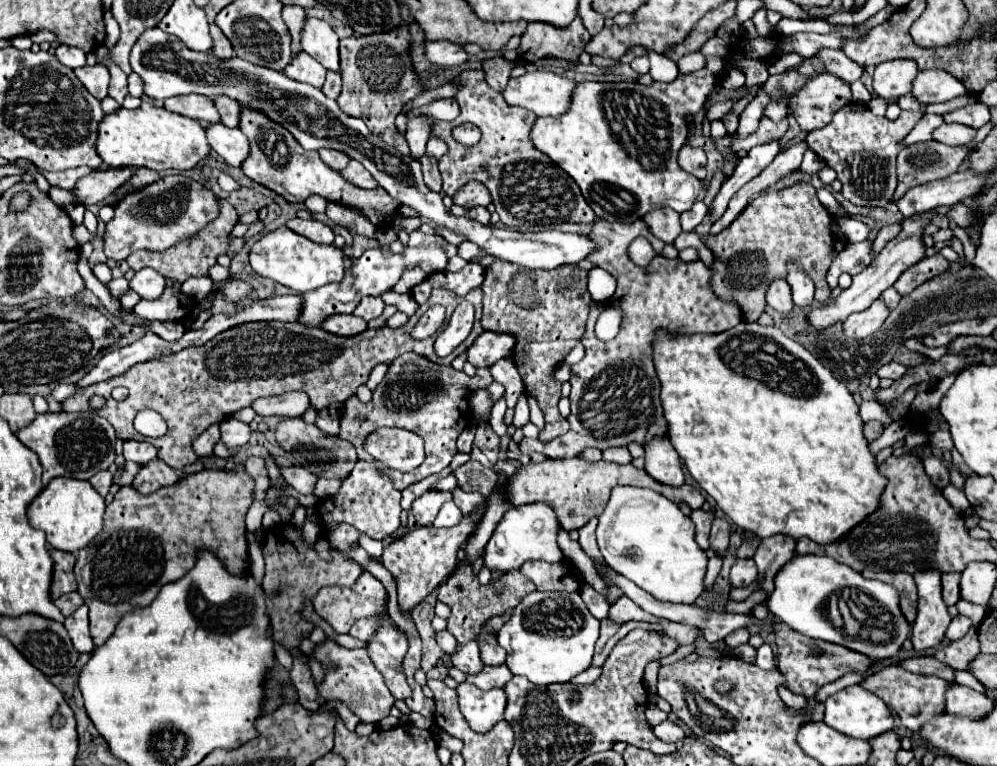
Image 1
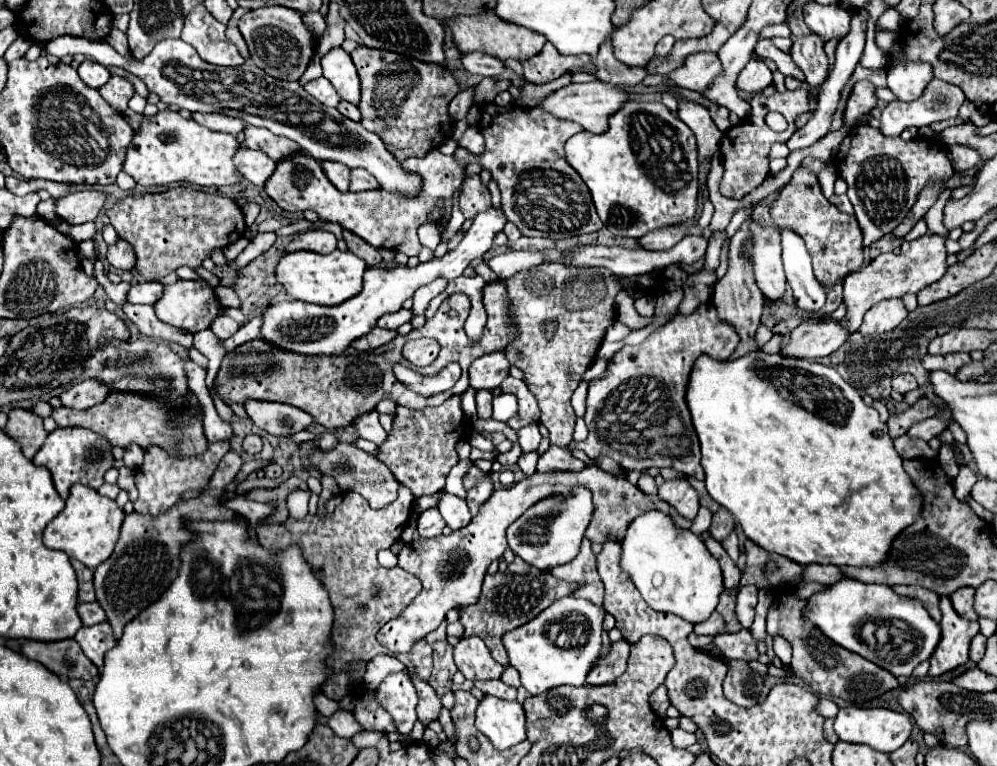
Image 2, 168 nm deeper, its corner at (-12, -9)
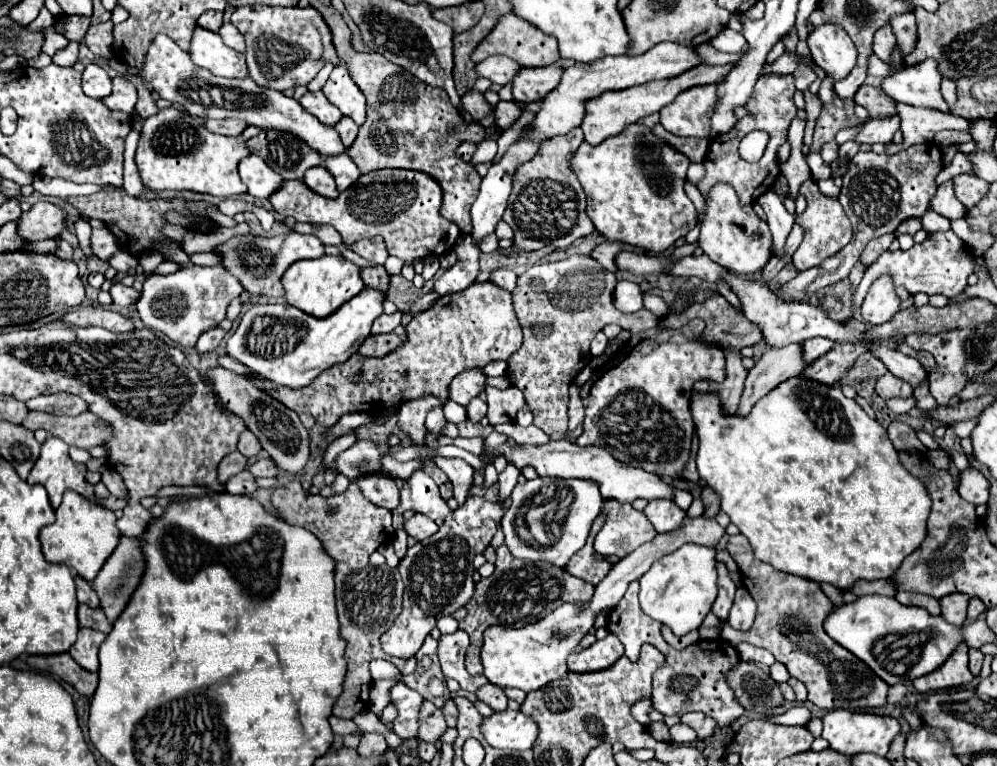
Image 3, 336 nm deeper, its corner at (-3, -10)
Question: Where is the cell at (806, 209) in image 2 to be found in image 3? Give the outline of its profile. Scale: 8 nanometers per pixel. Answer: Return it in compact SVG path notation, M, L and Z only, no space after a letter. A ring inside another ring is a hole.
M805 181L799 189L799 195L803 195L807 199L807 207L803 213L795 215L795 223L803 225L805 235L803 235L799 249L793 253L793 265L797 267L797 271L807 271L815 265L821 265L827 257L835 255L851 241L851 223L849 223L843 207L839 205L839 201L825 197L819 191L815 181Z

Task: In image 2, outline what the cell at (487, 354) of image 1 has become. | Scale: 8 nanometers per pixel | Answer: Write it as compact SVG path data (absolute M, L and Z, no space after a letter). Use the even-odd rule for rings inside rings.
M494 352L492 356L482 356L476 360L468 374L470 374L470 388L478 390L494 390L502 384L502 380L508 376L508 360L504 352Z

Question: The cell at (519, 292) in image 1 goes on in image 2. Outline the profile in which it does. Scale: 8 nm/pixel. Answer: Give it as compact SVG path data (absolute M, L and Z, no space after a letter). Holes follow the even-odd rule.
M550 262L518 272L506 280L506 286L520 332L514 344L506 348L506 358L524 372L522 380L540 404L540 422L550 432L550 444L568 446L576 424L570 396L582 382L586 368L594 362L608 326L616 320L614 298L622 284L606 268Z

